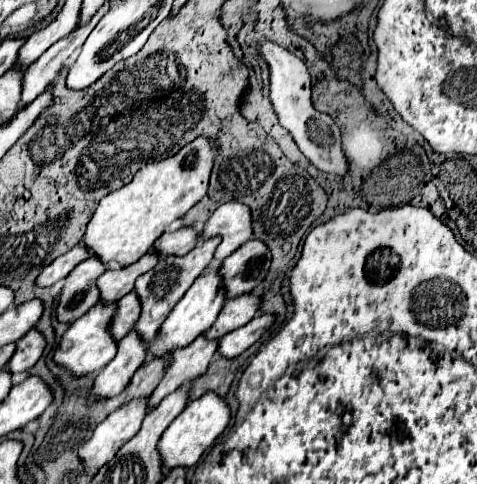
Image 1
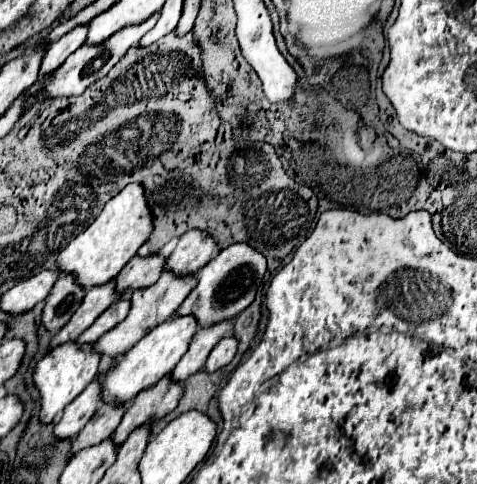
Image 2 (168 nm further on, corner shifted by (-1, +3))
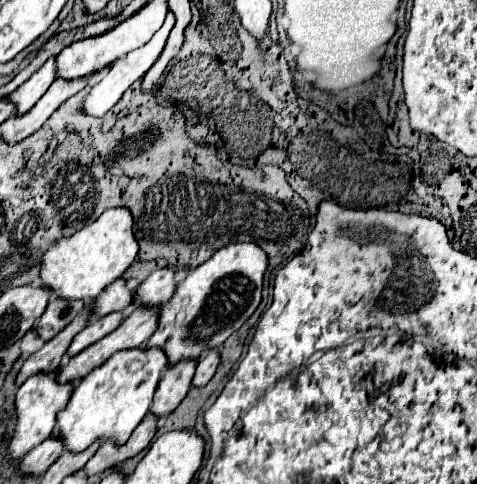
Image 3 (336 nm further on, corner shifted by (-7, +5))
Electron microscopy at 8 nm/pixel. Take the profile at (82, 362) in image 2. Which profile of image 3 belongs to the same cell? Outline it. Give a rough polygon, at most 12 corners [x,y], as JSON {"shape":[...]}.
{"shape":[[30,377],[14,397],[6,457],[22,459],[52,435],[74,385]]}

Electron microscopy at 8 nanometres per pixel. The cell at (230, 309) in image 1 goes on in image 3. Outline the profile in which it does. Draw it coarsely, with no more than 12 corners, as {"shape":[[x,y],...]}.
{"shape":[[196,361],[164,373],[150,409],[160,419],[176,411],[190,389]]}

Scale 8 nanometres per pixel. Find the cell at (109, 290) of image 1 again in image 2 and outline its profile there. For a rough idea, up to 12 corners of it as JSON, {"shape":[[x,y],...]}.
{"shape":[[116,279],[90,287],[50,349],[78,339],[112,303]]}

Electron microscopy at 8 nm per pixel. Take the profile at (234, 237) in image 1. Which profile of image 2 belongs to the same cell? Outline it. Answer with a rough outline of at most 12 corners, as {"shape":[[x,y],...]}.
{"shape":[[190,229],[168,257],[166,269],[194,273],[210,263],[218,241]]}

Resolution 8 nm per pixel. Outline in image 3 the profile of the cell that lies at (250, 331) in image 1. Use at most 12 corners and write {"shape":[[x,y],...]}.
{"shape":[[218,351],[206,353],[196,365],[192,387],[204,387],[220,363]]}

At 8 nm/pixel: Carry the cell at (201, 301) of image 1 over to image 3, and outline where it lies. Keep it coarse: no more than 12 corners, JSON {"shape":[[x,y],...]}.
{"shape":[[160,349],[112,355],[74,387],[52,435],[70,453],[124,445],[166,369]]}

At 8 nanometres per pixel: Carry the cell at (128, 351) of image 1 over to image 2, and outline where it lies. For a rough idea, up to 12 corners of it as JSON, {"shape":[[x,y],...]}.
{"shape":[[96,377],[62,413],[58,439],[74,437],[102,405]]}

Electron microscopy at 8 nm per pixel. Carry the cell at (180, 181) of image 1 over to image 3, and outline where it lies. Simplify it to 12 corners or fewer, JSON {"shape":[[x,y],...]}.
{"shape":[[104,211],[40,261],[42,287],[96,299],[134,263],[132,215]]}

